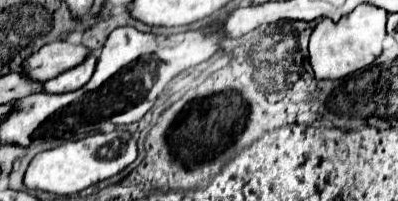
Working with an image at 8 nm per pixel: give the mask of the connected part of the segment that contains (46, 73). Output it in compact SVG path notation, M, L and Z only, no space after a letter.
M53 41L41 47L37 53L29 55L29 59L25 59L21 67L21 73L37 83L45 83L81 63L85 55L87 49L83 45L73 45L69 41Z

